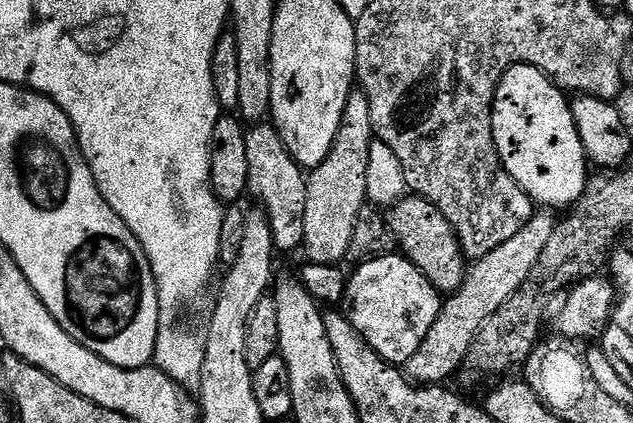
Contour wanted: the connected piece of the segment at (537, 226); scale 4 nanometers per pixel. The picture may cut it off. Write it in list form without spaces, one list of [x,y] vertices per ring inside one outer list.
[[[548,211],[537,212],[530,219],[530,223],[526,223],[516,235],[511,236],[496,250],[490,251],[484,258],[477,260],[472,265],[473,269],[471,266],[467,270],[464,284],[441,304],[438,319],[434,319],[434,327],[430,327],[430,331],[426,331],[426,339],[422,339],[422,347],[418,347],[418,351],[414,351],[414,355],[410,355],[410,359],[404,362],[402,372],[408,380],[422,385],[438,385],[447,382],[447,377],[455,378],[459,374],[470,347],[476,342],[476,336],[480,334],[488,318],[493,317],[515,295],[522,287],[522,283],[526,283],[526,279],[534,271],[542,251],[546,251],[546,243],[550,243],[550,235],[554,235],[558,224],[557,218],[554,219],[551,216],[555,217]]]

